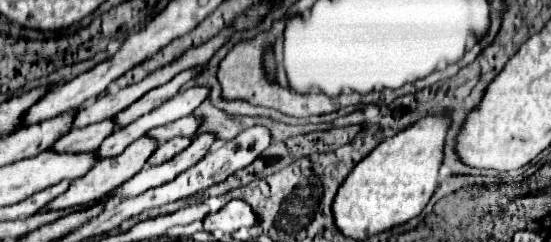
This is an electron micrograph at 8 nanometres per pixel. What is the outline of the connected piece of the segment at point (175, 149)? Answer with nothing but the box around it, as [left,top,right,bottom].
[148,138,192,166]

